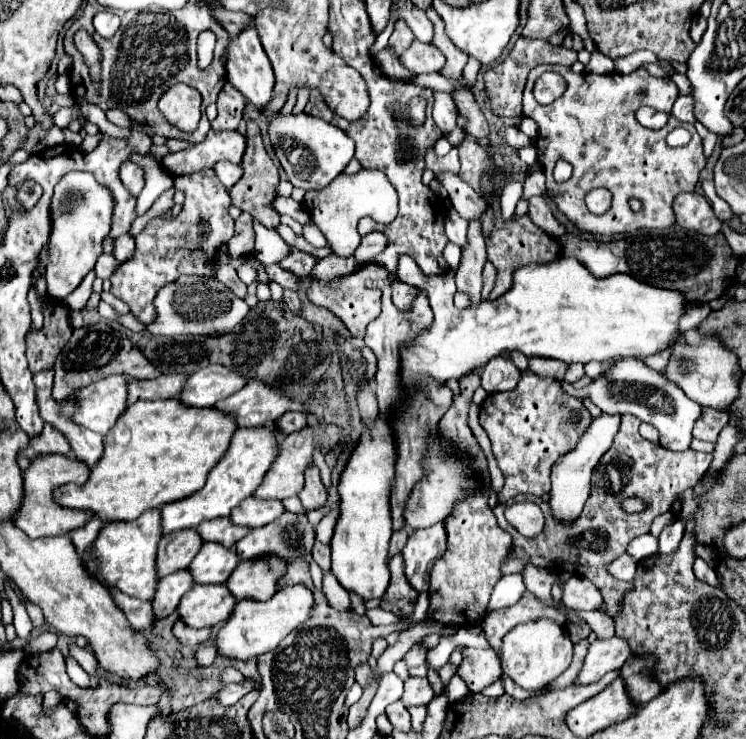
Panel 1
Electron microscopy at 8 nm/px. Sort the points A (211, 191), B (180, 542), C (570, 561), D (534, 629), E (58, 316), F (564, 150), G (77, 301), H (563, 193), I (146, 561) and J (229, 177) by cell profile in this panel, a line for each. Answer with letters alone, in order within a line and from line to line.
A
B
C
D
E
F H
G
I
J

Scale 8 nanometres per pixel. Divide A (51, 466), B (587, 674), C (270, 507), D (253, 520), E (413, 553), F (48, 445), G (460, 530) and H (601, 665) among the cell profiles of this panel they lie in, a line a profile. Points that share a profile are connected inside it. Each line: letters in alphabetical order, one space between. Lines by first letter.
A
B H
C D
E
F
G

